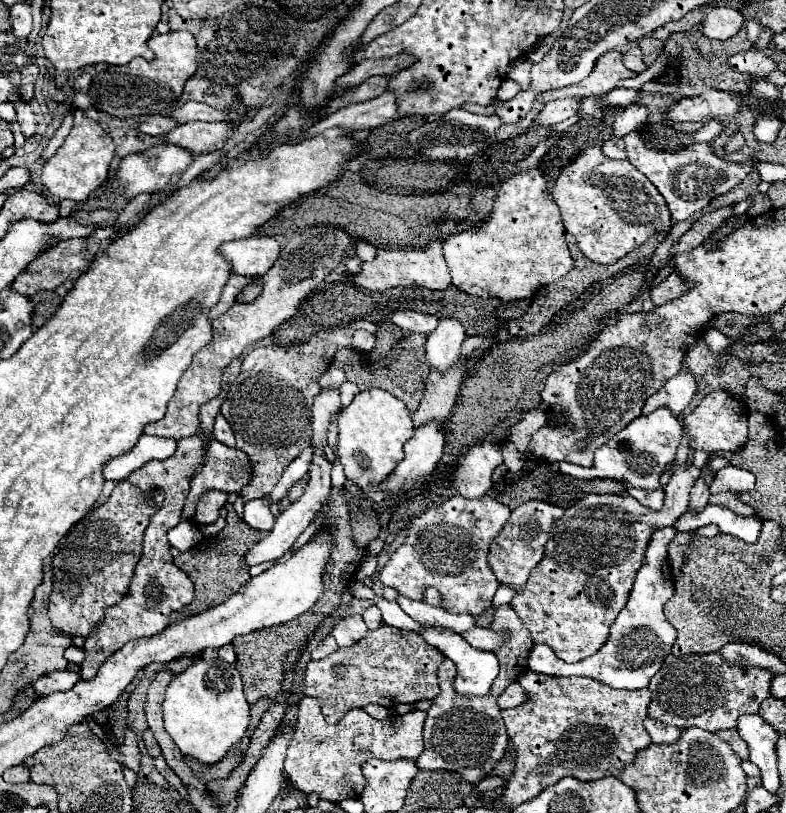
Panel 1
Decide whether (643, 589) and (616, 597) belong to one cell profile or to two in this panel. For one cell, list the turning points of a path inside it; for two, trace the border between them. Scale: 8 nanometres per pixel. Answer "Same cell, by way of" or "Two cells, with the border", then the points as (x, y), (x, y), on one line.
Two cells, with the border (600, 649), (608, 640), (612, 623), (614, 623), (620, 611), (624, 609), (628, 602), (636, 575), (645, 563), (646, 554), (648, 553), (653, 536)

